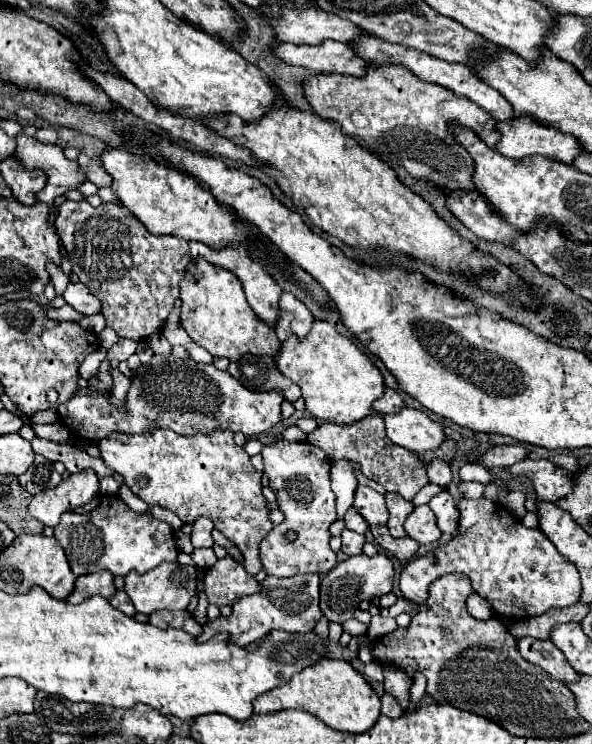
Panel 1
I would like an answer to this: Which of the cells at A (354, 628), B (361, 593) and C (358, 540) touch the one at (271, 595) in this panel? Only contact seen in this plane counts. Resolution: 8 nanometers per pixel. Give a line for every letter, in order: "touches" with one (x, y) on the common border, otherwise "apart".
A: apart
B: touches (319, 598)
C: apart

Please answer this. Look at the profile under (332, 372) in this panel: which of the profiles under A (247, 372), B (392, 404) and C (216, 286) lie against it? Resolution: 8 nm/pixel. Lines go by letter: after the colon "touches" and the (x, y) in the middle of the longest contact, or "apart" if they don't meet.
A: touches (287, 377)
B: touches (376, 399)
C: touches (278, 349)

